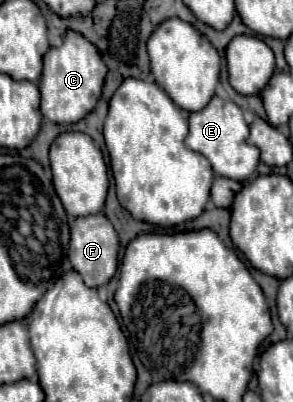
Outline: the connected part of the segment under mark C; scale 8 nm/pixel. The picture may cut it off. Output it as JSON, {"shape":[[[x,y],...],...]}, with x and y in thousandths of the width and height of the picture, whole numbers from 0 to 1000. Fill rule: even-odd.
{"shape":[[[225,82],[212,117],[177,117],[150,137],[150,177],[130,201],[143,236],[143,286],[198,311],[266,306],[334,256],[362,192],[362,162],[341,132],[273,82]]]}

